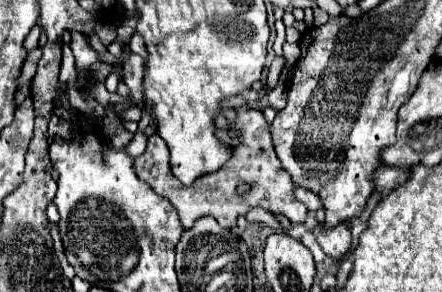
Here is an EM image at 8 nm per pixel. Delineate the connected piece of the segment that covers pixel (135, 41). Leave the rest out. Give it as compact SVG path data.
M134 34L131 37L128 49L134 53L139 54L144 60L147 59L147 51L145 48L145 42L139 34Z

